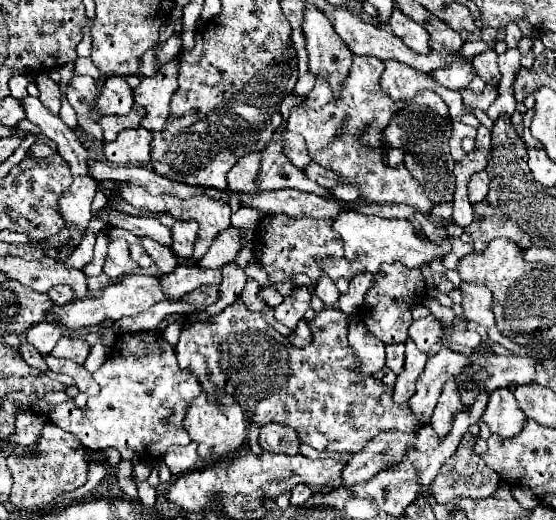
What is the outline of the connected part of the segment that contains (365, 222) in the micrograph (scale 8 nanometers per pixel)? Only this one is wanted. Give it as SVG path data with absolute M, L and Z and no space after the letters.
M343 210L333 218L333 230L341 236L345 258L349 262L359 262L371 274L379 272L381 262L403 262L407 268L421 268L433 258L443 258L451 244L443 240L441 244L431 244L429 240L421 240L415 234L415 228L409 220L387 220L379 216L367 216L355 210Z

